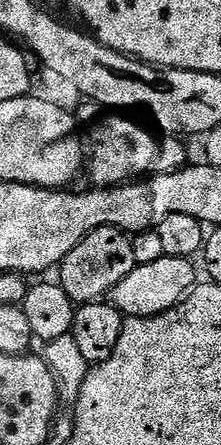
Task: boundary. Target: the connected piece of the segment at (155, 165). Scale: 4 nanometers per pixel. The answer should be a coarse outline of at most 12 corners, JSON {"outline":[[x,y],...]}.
{"outline":[[112,112],[86,137],[86,178],[123,186],[189,165],[176,136]]}

